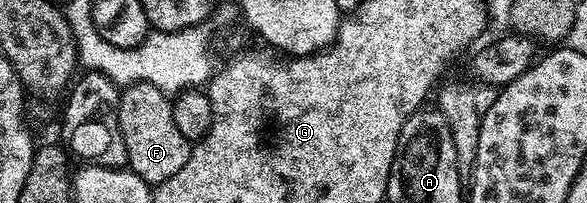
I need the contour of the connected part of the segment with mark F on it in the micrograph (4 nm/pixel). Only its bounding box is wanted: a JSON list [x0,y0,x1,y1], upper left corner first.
[119,81,192,185]

